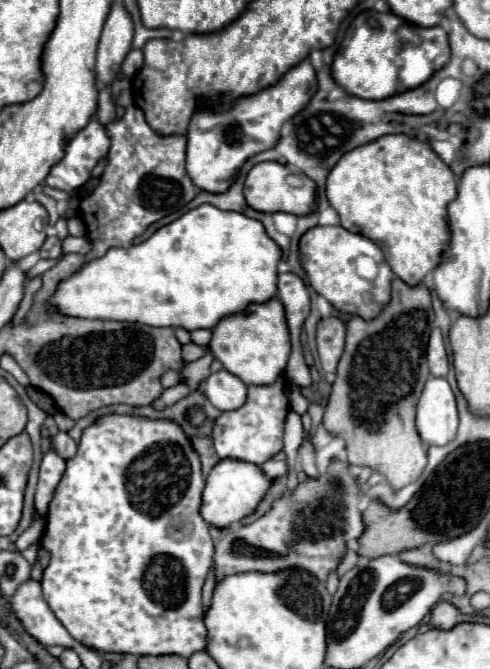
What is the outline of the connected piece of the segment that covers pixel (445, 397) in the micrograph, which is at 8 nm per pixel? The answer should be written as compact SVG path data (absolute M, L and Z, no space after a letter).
M430 376L418 400L416 430L424 444L444 446L454 440L458 428L456 396L446 378Z

